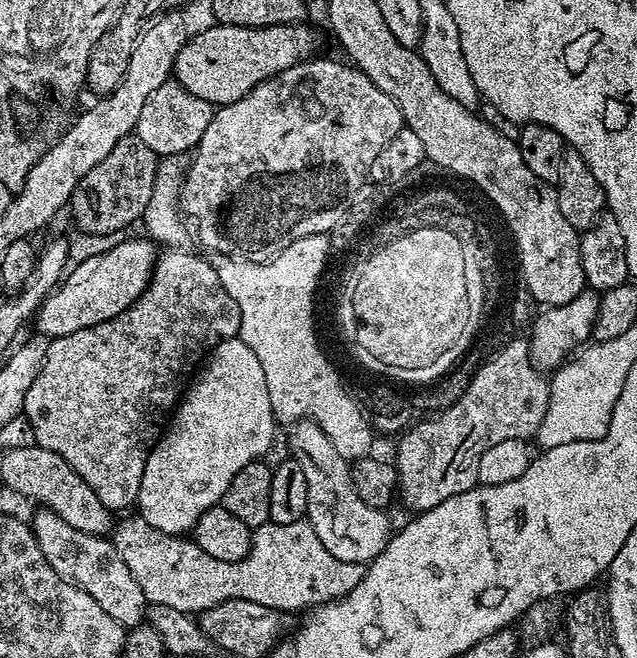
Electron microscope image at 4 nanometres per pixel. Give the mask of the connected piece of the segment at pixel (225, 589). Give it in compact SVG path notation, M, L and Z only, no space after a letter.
M136 514L133 520L124 520L115 525L110 533L114 550L122 554L122 562L130 566L130 574L134 574L134 582L142 586L142 594L149 605L170 606L170 610L182 610L189 614L205 612L210 606L218 606L227 600L245 600L258 602L262 606L277 608L280 612L296 614L299 608L311 610L317 604L329 604L332 600L340 600L352 590L364 577L365 565L354 562L342 562L342 558L334 558L322 542L318 542L318 534L309 526L307 519L289 524L266 523L252 533L252 549L238 562L218 562L218 558L210 558L191 539L179 536L167 536L162 530L154 530L144 521L144 517Z

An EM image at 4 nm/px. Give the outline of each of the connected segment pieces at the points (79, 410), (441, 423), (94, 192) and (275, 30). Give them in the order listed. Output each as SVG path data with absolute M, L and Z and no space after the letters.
M168 250L157 259L147 290L122 314L98 326L55 337L45 347L38 378L34 378L24 399L22 416L32 427L33 441L66 458L102 504L113 510L136 504L146 458L202 361L213 348L240 335L238 302L222 286L215 263L184 251L188 250Z
M514 343L508 351L501 349L484 361L484 365L476 371L470 386L466 386L466 394L454 402L445 412L421 420L409 427L399 437L400 445L396 448L394 467L398 473L398 496L413 513L419 514L438 506L438 502L446 502L446 498L454 498L454 494L462 494L466 490L480 484L478 466L482 462L482 454L490 450L490 446L498 446L506 438L528 440L535 437L542 426L542 418L546 418L546 406L550 402L550 380L541 369L532 364L532 355L528 343Z
M134 134L122 138L122 142L118 142L118 146L114 146L114 150L110 154L106 154L106 158L102 158L102 162L98 162L98 166L94 166L94 170L90 170L90 174L86 174L86 178L82 178L82 182L78 182L70 201L70 213L72 212L73 218L76 219L77 226L92 236L113 235L112 237L115 237L120 234L115 234L115 232L130 227L135 220L137 223L143 217L146 206L150 206L150 198L154 194L157 167L156 152L150 150L150 146L146 146L146 142L142 142L142 138L138 138Z
M213 23L212 28L204 28L200 33L189 35L188 41L178 50L176 67L174 69L175 83L182 85L194 98L202 98L213 106L223 106L230 102L238 102L250 90L254 90L262 82L282 74L282 70L290 70L290 66L301 64L304 60L313 59L316 52L316 32L307 28L307 23L279 24L278 26L226 26Z

